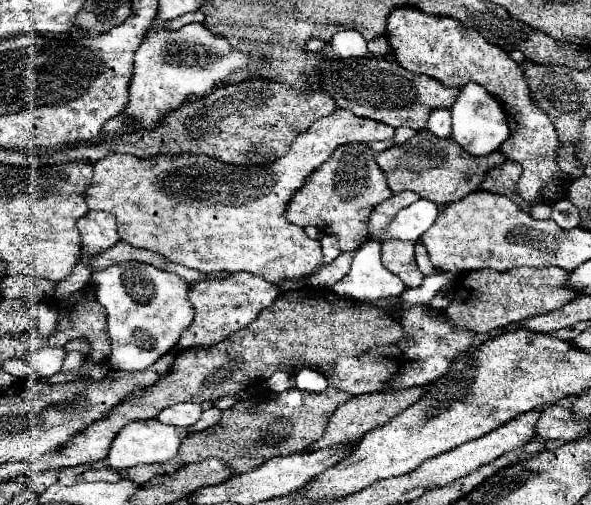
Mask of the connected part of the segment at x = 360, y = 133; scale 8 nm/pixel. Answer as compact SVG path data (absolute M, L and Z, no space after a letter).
M335 110L333 114L325 116L325 118L319 118L307 132L299 134L299 138L295 138L291 150L275 160L275 162L269 162L265 166L231 166L231 164L223 164L219 160L213 160L213 158L207 158L207 156L191 156L191 154L179 154L179 156L155 156L155 158L147 158L147 160L141 160L141 158L135 158L131 154L107 154L103 160L97 160L93 164L93 182L91 186L87 188L85 192L85 200L87 200L87 206L91 210L109 210L117 216L117 226L119 226L119 234L125 242L129 242L131 246L135 248L145 248L145 250L153 250L153 252L159 252L163 254L167 260L171 262L177 262L177 264L183 264L187 268L193 268L193 270L199 270L203 274L211 274L211 272L249 272L249 274L255 274L255 276L261 276L261 278L267 278L267 282L279 286L279 282L283 282L283 278L295 278L295 282L303 280L305 276L309 276L315 268L319 268L319 264L323 264L323 252L321 252L321 244L319 240L311 240L303 228L287 222L283 218L283 212L285 212L285 206L289 202L289 198L295 194L295 190L301 188L303 180L317 168L321 166L331 154L333 150L339 146L339 144L347 144L347 142L373 142L373 140L387 140L387 138L393 138L393 128L383 124L383 122L375 122L375 120L369 120L369 118L359 118L355 114L351 114L349 110Z

